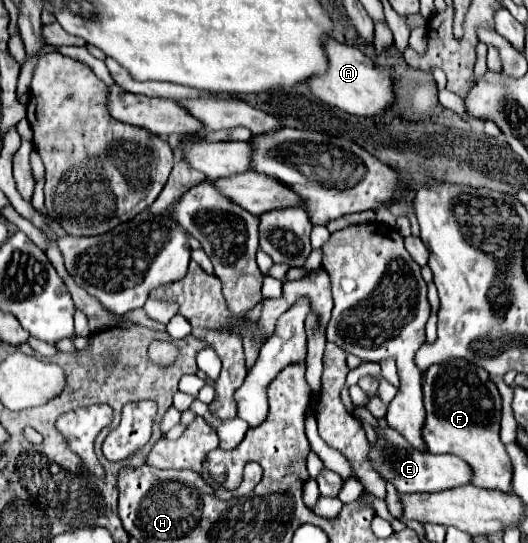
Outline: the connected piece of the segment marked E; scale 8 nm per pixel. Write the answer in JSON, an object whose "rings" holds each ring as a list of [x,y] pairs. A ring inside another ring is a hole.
{"rings":[[[377,419],[381,433],[377,435],[375,445],[369,447],[369,461],[373,469],[389,483],[395,485],[399,493],[425,493],[425,491],[443,491],[453,489],[455,485],[467,485],[471,481],[471,469],[467,463],[455,455],[433,455],[421,449],[415,449],[399,431],[387,425],[387,419]]]}

